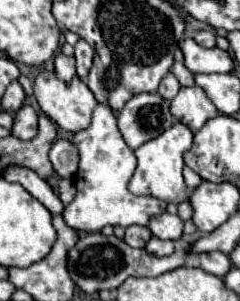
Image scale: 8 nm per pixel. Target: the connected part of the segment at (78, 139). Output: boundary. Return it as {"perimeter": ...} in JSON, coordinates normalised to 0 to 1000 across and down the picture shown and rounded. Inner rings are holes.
{"perimeter":[[[413,346],[388,365],[379,412],[354,432],[304,445],[304,478],[329,498],[329,565],[304,591],[321,618],[321,651],[263,698],[263,731],[288,757],[304,757],[313,771],[413,771],[446,744],[513,757],[546,744],[613,751],[613,731],[638,711],[688,698],[688,678],[654,658],[563,651],[529,631],[538,591],[554,585],[554,565],[571,551],[571,525],[554,498],[521,485],[521,465],[488,432],[488,392],[446,346]]]}

